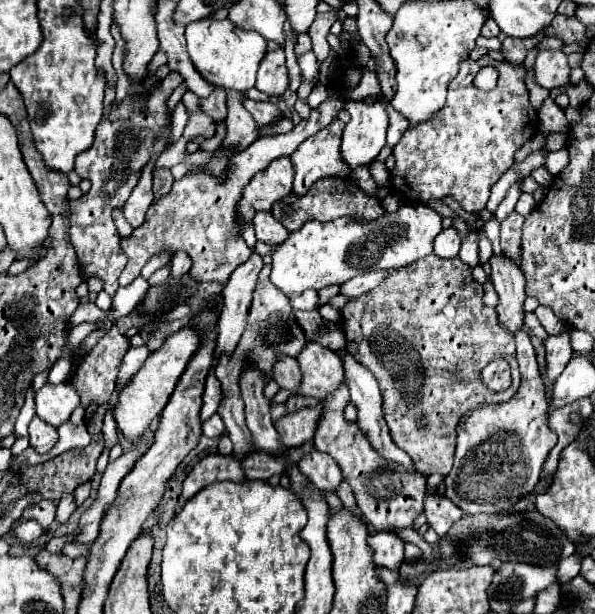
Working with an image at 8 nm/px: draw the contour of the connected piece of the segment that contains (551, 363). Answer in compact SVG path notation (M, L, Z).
M564 327L564 331L556 335L548 335L544 345L546 345L546 371L548 377L554 381L564 371L568 359L572 357L570 327Z

